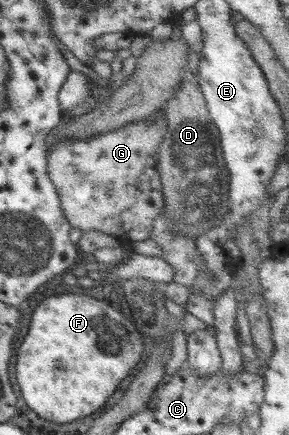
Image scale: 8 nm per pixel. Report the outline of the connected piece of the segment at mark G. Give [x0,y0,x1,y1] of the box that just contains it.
[47,118,166,245]

